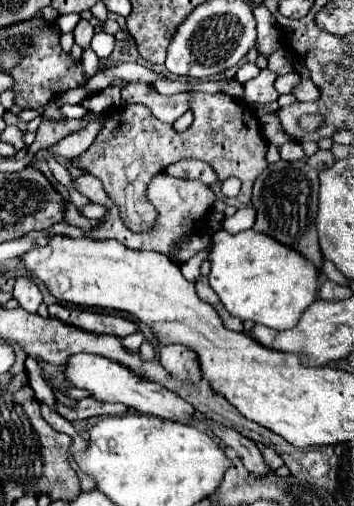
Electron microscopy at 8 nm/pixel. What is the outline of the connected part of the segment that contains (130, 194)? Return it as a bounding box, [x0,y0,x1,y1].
[31,91,269,231]

